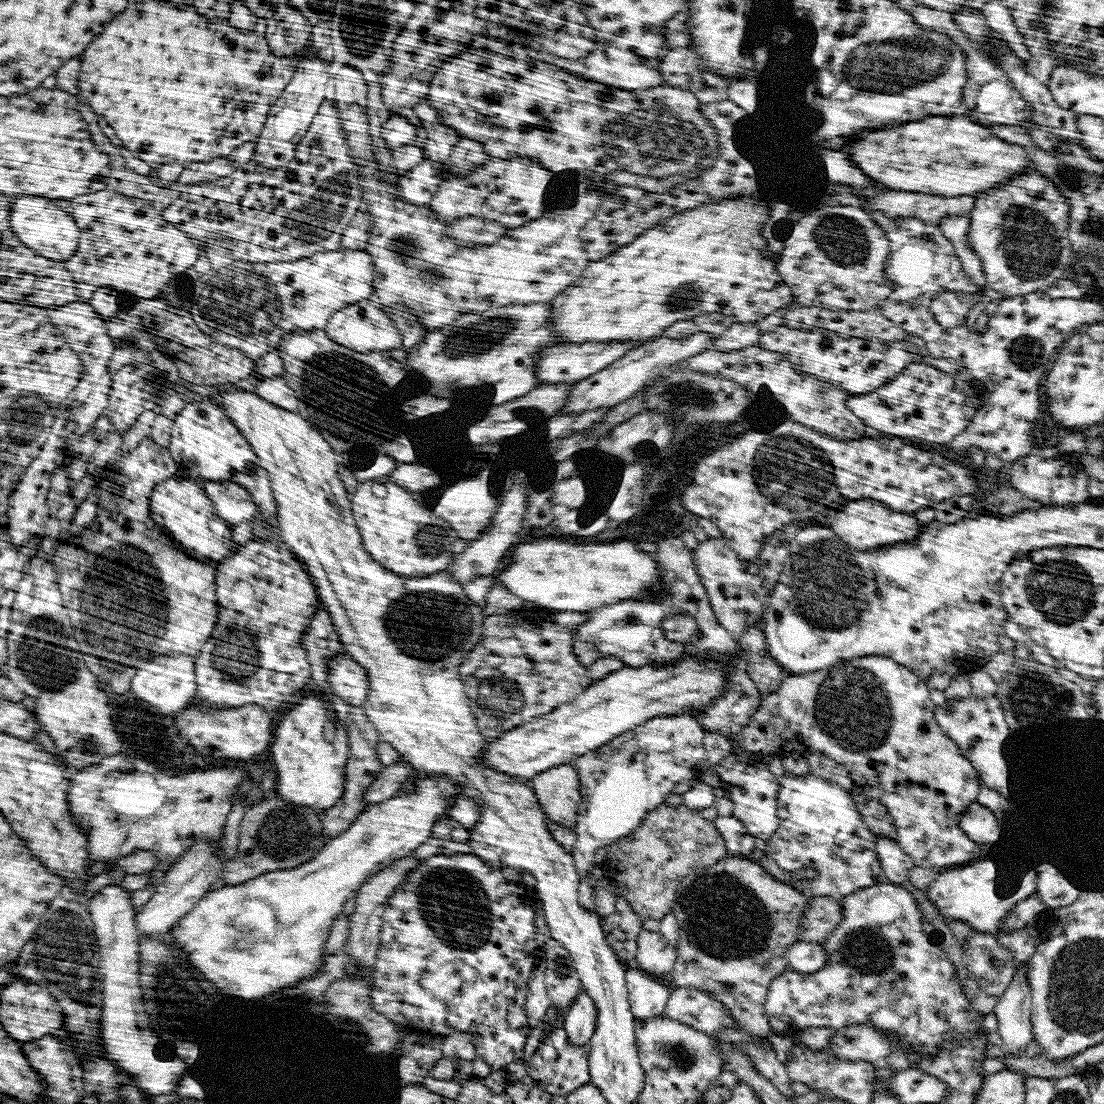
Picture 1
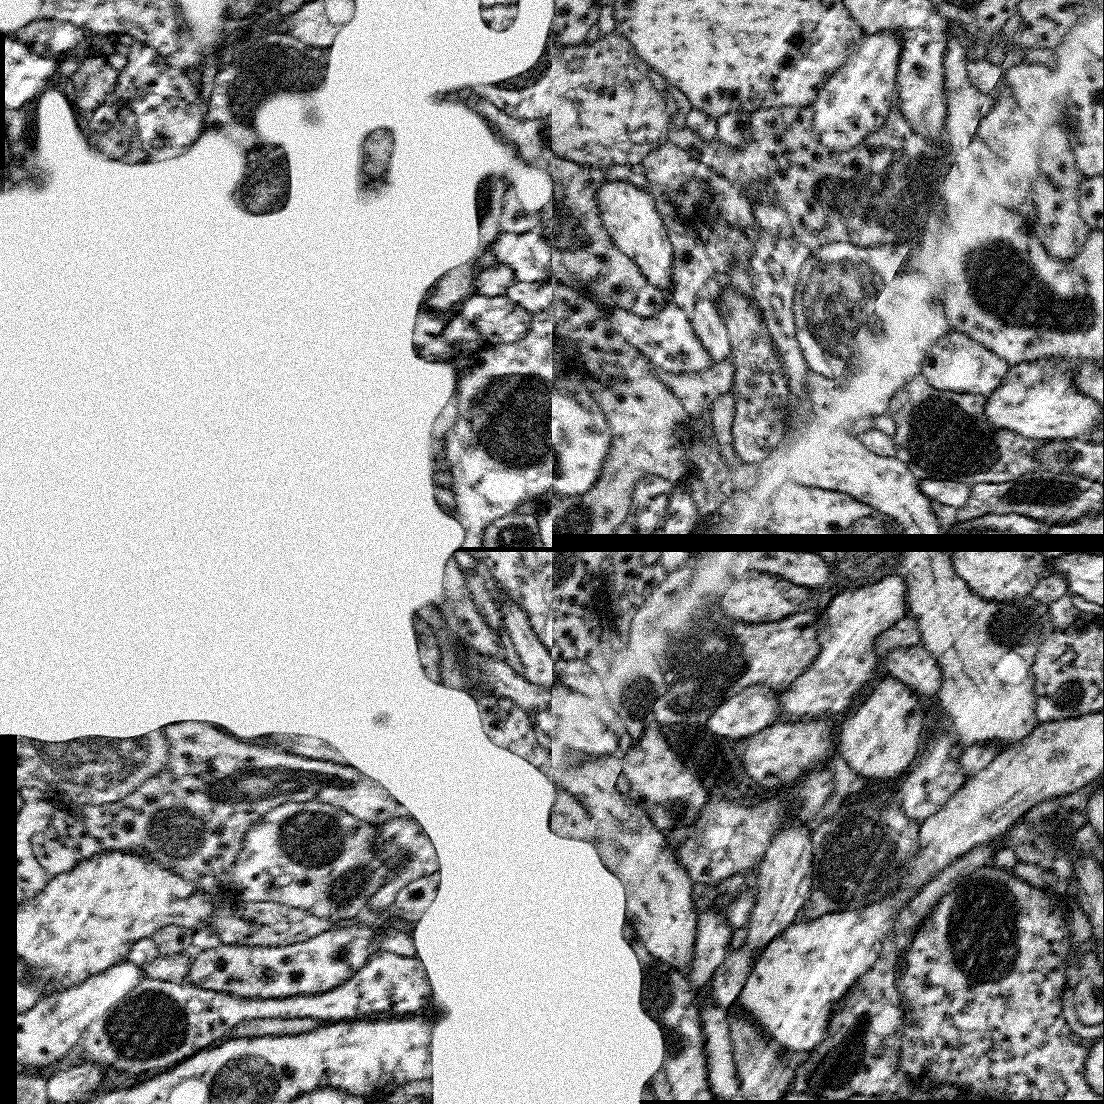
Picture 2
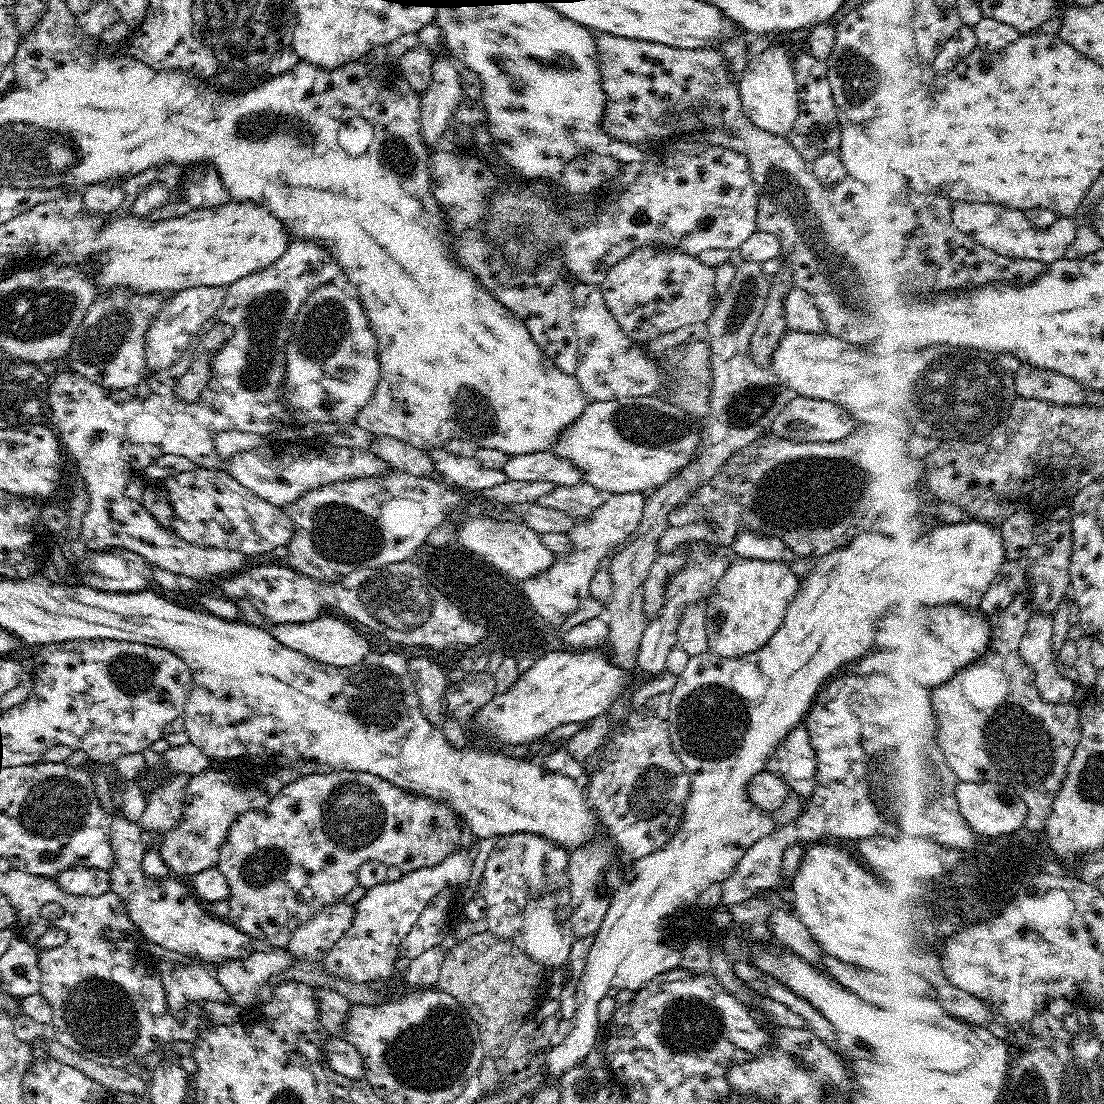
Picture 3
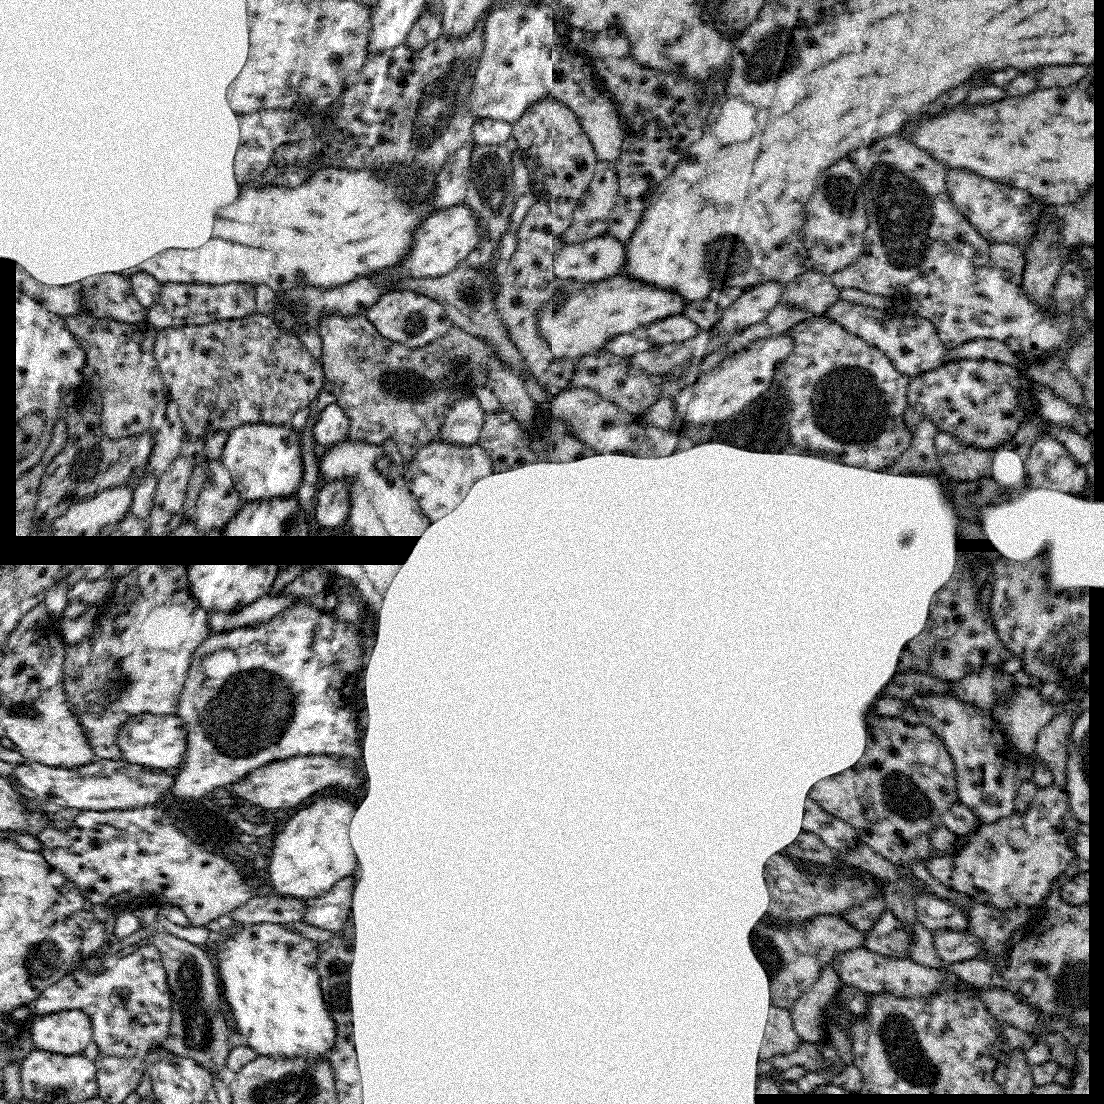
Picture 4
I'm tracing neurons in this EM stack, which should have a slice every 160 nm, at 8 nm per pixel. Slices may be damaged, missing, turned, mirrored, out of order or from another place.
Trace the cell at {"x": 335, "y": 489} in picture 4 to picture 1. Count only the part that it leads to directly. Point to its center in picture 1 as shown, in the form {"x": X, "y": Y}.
{"x": 231, "y": 504}

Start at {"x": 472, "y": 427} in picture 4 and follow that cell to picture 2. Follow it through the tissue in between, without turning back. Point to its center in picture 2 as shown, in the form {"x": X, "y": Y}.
{"x": 952, "y": 493}

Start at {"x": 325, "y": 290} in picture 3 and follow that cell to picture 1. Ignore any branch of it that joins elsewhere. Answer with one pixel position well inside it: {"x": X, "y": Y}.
{"x": 831, "y": 260}

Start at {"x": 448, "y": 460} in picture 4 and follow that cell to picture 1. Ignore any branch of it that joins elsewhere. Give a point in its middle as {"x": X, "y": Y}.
{"x": 403, "y": 539}

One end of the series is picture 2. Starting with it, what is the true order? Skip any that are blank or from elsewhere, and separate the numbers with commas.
2, 1, 3, 4

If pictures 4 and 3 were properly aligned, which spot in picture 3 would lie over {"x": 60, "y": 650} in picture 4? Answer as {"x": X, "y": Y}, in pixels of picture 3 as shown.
{"x": 1078, "y": 706}

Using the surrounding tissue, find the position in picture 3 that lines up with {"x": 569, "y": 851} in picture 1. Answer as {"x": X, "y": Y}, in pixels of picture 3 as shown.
{"x": 576, "y": 976}

